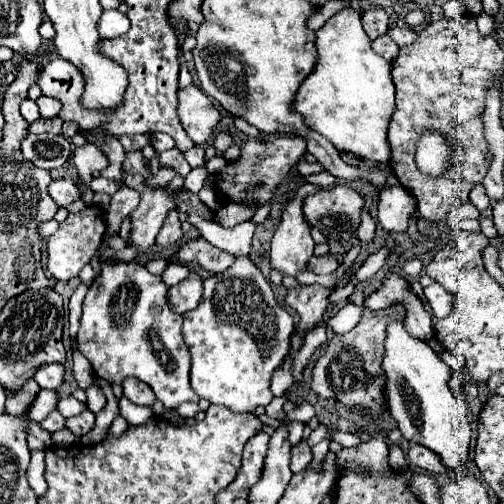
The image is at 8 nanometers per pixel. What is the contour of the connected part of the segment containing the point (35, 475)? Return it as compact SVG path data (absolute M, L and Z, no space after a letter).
M33 450L31 452L31 464L27 468L27 480L29 480L29 486L33 488L33 492L37 496L43 496L45 490L47 490L47 482L45 482L45 464L43 464L43 456L45 452L41 450Z

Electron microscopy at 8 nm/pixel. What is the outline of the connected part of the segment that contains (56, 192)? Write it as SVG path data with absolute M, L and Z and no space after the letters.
M61 178L61 180L53 180L53 184L49 184L49 196L59 206L69 206L71 202L75 202L79 198L79 190L77 190L75 182Z

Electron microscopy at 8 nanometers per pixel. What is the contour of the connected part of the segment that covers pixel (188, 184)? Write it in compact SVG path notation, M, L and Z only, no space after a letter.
M199 166L199 168L193 168L191 172L189 172L189 176L185 178L185 188L189 190L189 192L199 192L201 188L203 188L203 184L205 184L205 178L207 178L209 174L207 174L207 168L205 166Z

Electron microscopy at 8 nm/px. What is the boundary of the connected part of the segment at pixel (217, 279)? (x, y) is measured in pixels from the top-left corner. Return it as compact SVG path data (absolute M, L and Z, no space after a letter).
M189 214L187 222L195 226L199 236L203 236L209 244L235 256L235 262L233 266L229 266L229 270L221 272L219 276L213 274L203 282L205 292L199 306L183 314L183 340L191 354L191 388L199 394L199 398L209 400L211 404L225 406L233 412L255 412L257 406L267 406L273 398L269 390L271 374L289 354L289 338L295 328L293 318L277 304L269 282L261 274L261 270L249 260L251 238L255 232L255 224L251 220L237 224L235 228L223 228L221 224L211 222L203 216Z

